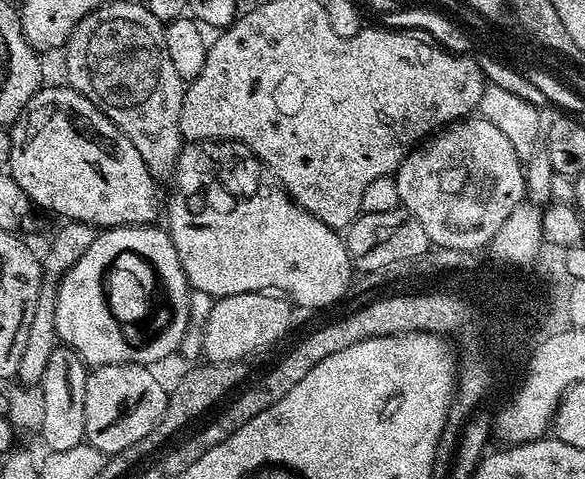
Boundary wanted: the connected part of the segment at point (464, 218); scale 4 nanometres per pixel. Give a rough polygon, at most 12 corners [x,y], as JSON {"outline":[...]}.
{"outline":[[462,117],[395,176],[436,248],[484,250],[527,197],[494,123]]}

